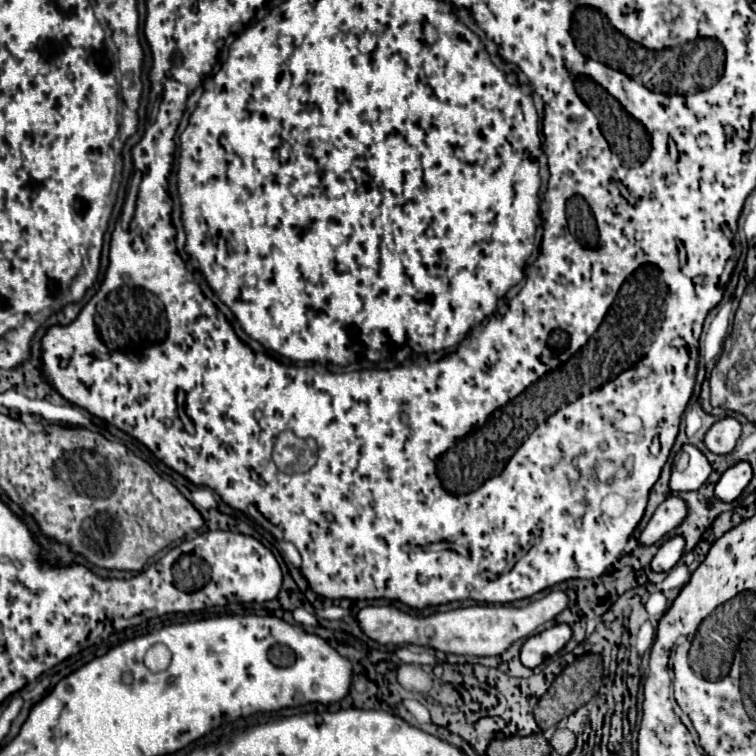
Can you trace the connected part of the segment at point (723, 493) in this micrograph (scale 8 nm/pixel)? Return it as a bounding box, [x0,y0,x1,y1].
[716,462,752,502]

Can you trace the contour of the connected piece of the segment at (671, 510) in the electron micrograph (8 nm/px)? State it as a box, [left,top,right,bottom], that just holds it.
[640,496,688,546]

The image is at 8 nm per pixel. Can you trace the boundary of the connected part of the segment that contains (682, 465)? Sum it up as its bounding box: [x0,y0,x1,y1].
[670,446,712,492]

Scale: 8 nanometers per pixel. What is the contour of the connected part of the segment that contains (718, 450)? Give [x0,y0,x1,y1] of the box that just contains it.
[704,418,742,456]

